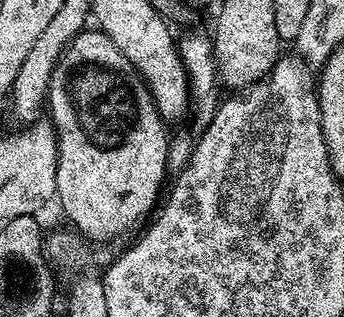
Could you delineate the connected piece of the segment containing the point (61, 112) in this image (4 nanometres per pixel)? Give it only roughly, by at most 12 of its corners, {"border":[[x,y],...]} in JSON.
{"border":[[85,30],[50,78],[55,199],[89,241],[139,229],[169,171],[144,79]]}

